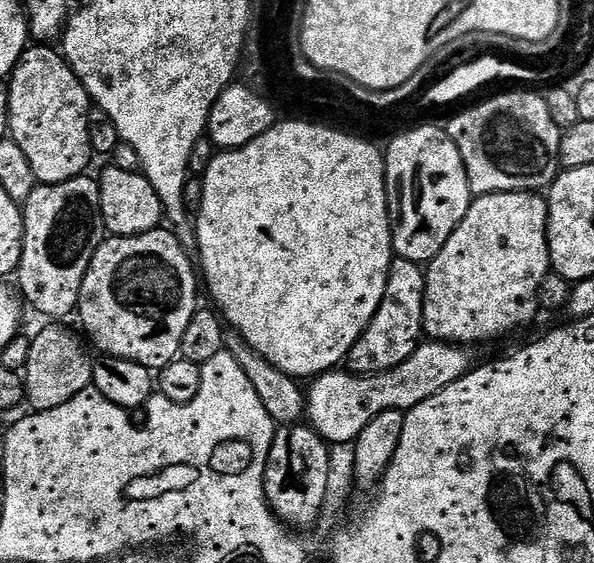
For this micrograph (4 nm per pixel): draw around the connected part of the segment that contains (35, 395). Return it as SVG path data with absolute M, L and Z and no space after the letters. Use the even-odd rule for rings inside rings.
M44 328L28 348L28 365L22 368L22 379L29 409L45 412L70 402L92 383L92 360L80 340L64 328Z

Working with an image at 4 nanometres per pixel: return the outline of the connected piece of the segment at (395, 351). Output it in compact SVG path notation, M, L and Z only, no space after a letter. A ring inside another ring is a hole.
M393 259L380 309L374 314L368 327L351 345L347 367L357 374L379 374L397 368L406 362L422 343L424 331L424 277L425 269L419 264Z

